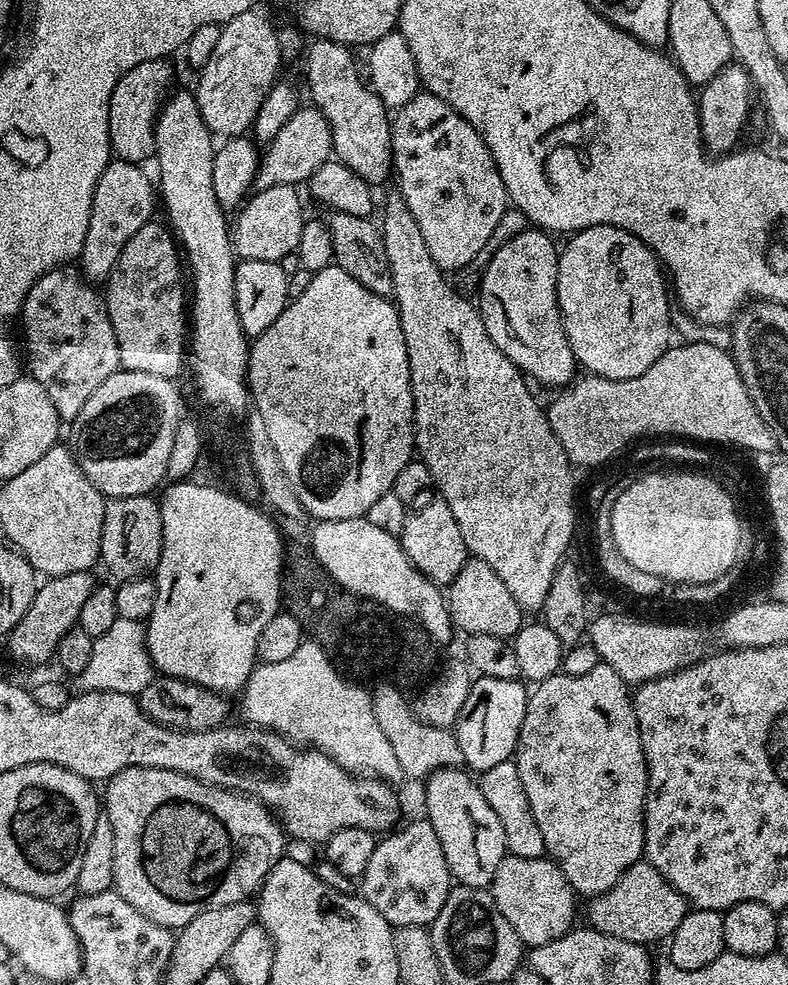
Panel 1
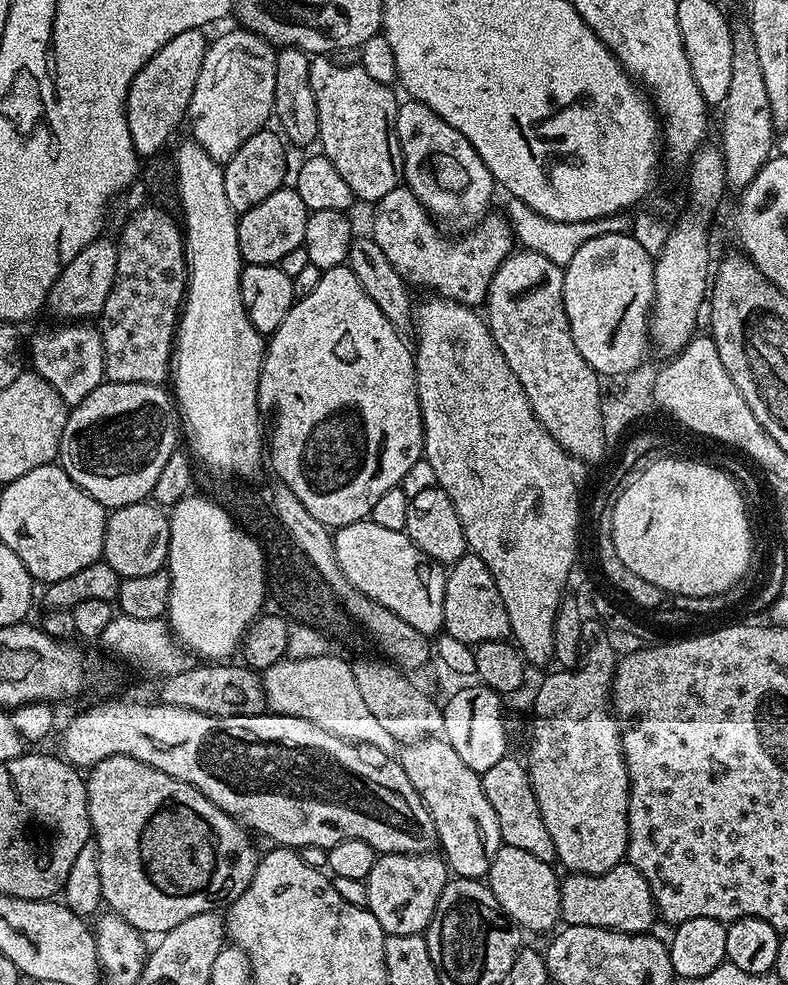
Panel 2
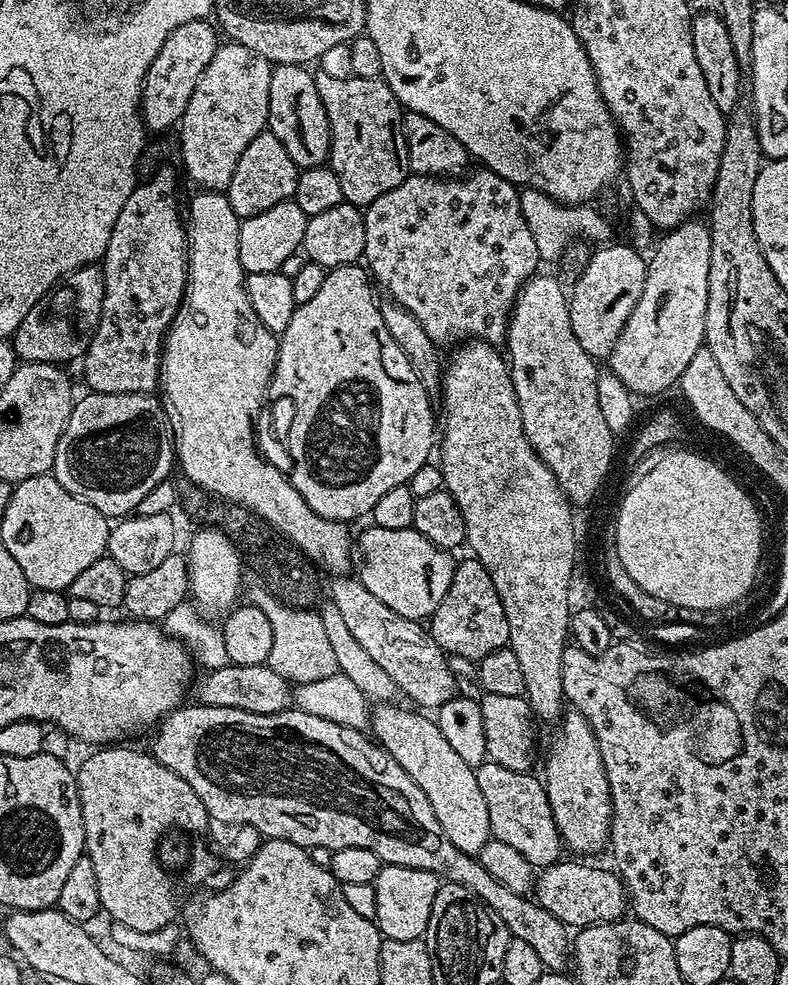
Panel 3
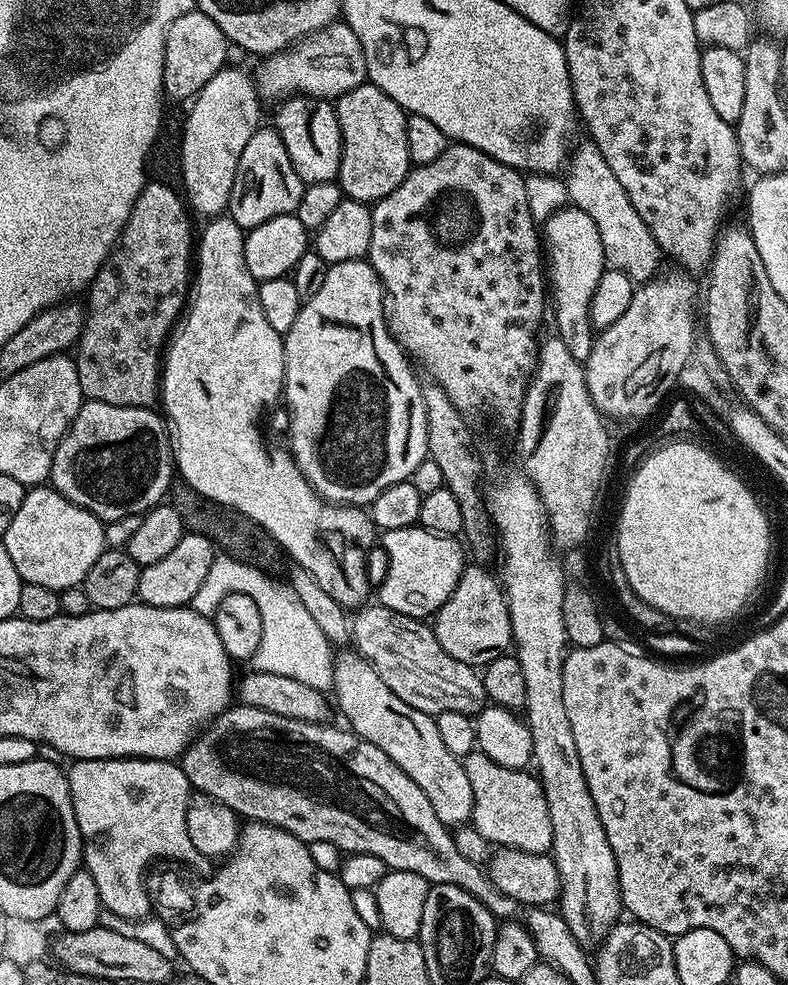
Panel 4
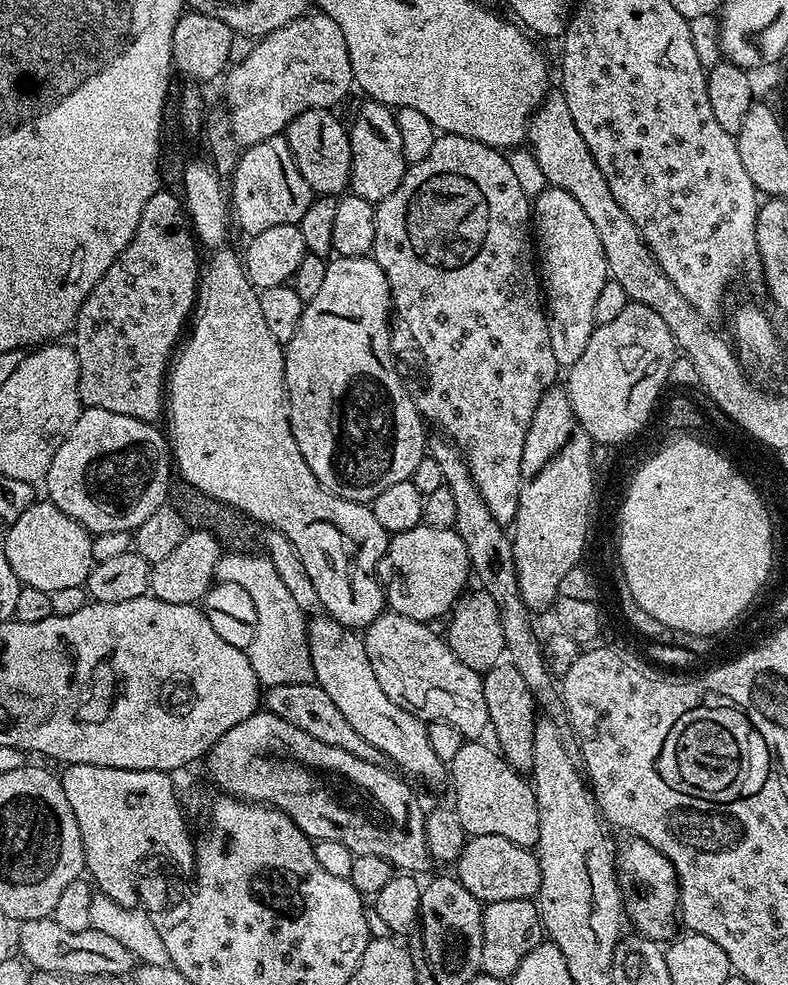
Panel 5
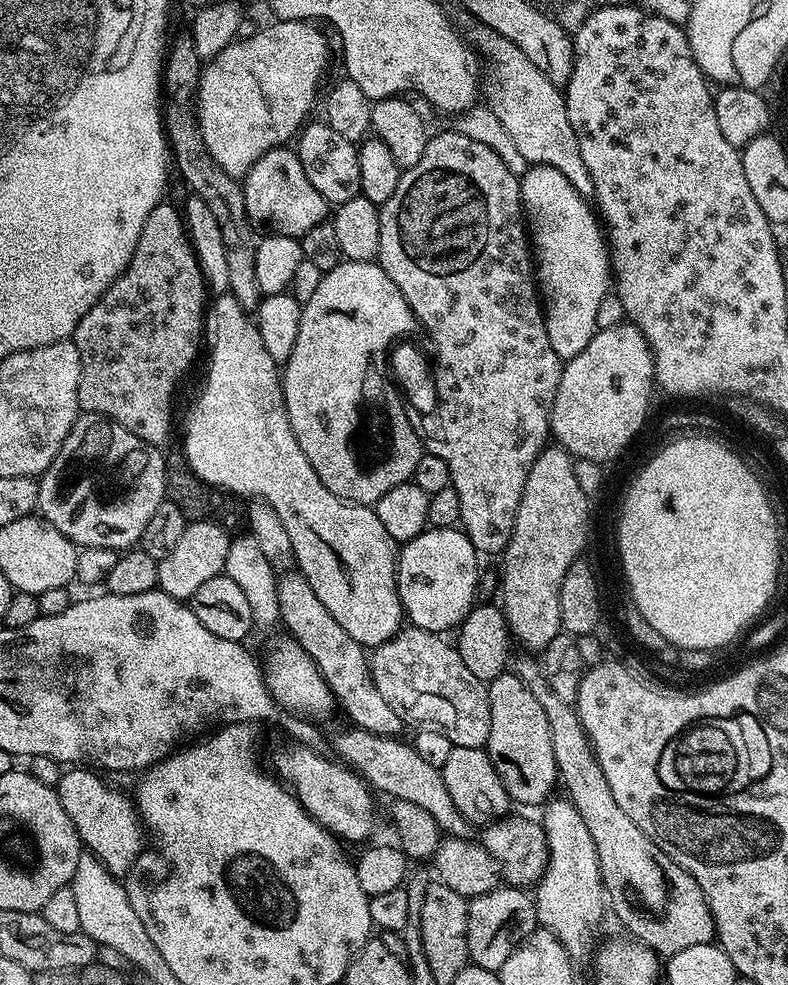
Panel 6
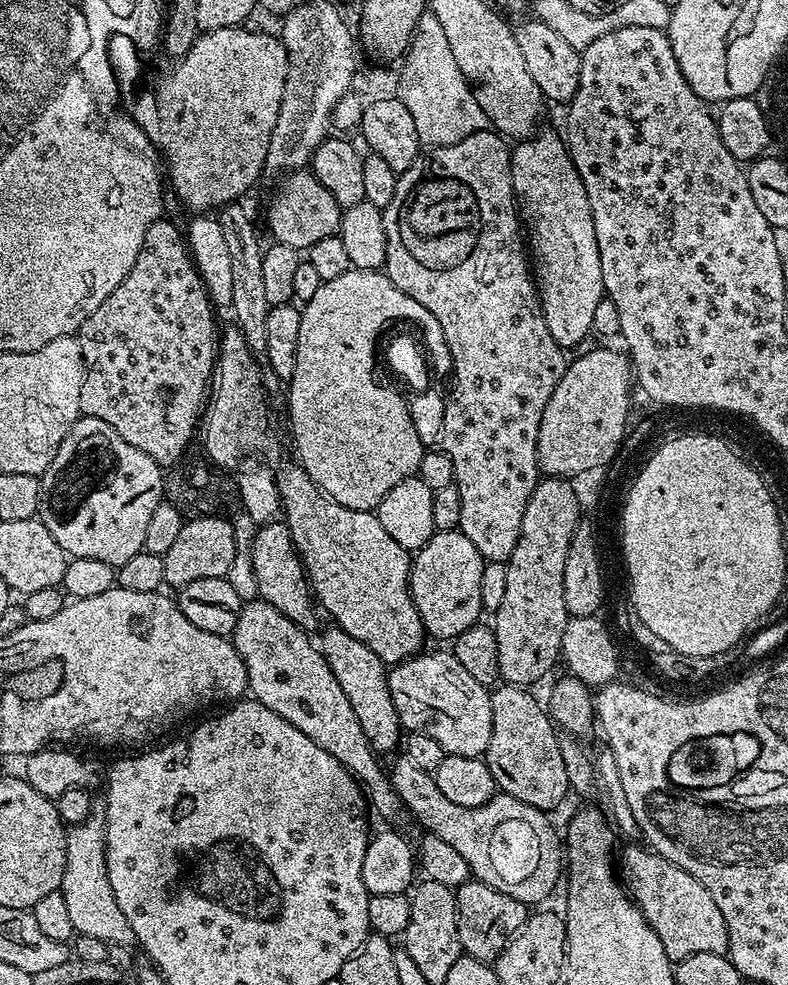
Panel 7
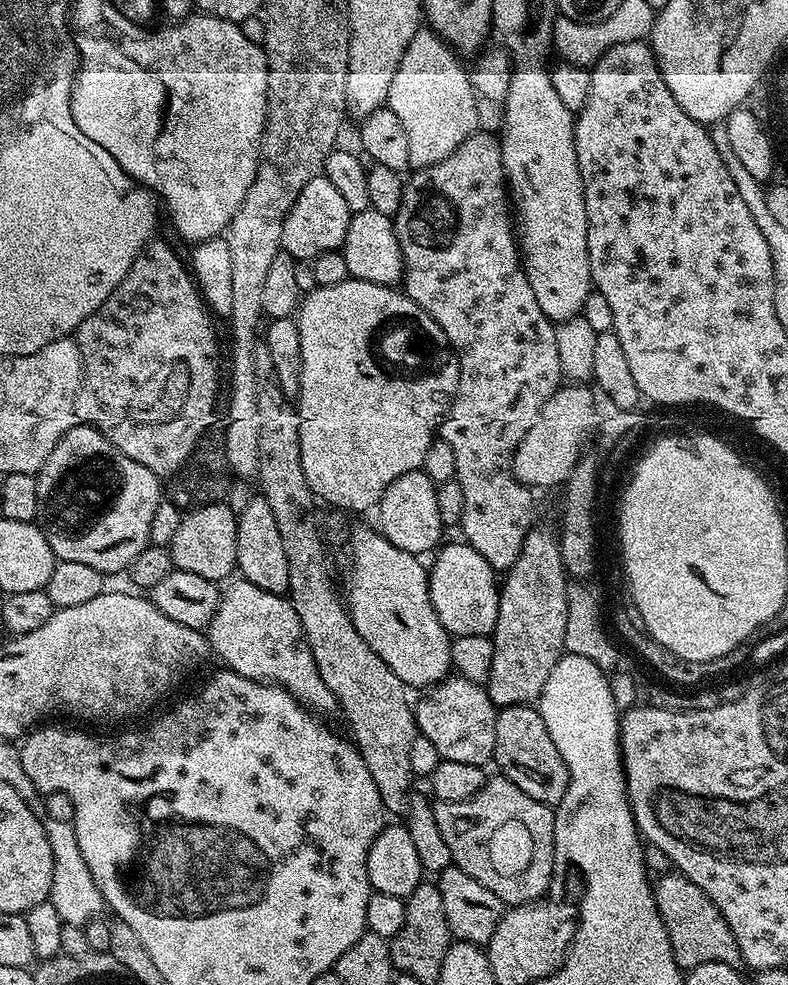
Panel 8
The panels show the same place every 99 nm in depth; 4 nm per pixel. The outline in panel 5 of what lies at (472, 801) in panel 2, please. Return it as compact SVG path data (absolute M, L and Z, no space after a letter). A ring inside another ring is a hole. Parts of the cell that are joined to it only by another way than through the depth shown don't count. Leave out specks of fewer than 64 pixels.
M327 614L313 615L307 621L307 630L315 683L330 694L346 722L350 722L350 726L370 742L370 746L377 748L381 757L388 759L389 756L397 764L397 769L405 768L428 784L440 784L443 780L445 783L450 772L445 760L438 758L430 747L428 724L413 712L402 710L398 702L390 702L390 698L386 698L386 690L382 690L382 686L378 686L378 678L374 678L374 666L370 666L370 658L366 658L361 633L343 628Z

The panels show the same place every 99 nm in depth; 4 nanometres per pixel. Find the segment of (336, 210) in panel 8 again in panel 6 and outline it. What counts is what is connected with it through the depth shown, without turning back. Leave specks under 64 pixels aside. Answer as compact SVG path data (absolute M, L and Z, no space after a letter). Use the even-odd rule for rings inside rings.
M291 147L271 148L242 177L244 190L244 206L248 219L253 225L260 224L269 233L277 236L302 237L310 226L320 223L329 215L328 201L310 186L310 178L306 178L306 170L302 170L302 162Z

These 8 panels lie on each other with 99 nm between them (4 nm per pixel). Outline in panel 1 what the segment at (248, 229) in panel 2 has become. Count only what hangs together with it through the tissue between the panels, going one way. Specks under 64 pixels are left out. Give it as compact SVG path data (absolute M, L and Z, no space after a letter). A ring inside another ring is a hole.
M293 185L270 186L269 189L253 191L245 199L242 207L235 213L234 223L230 228L232 250L240 260L257 260L258 262L283 261L283 256L291 257L298 246L298 238L302 238L302 226L306 219L304 208L300 205L300 196Z

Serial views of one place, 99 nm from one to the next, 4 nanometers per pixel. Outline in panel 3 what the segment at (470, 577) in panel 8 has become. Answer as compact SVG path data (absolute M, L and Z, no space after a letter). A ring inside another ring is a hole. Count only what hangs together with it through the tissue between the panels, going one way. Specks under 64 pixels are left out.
M368 526L360 540L358 536L358 578L366 590L370 590L378 602L386 602L390 610L411 620L424 622L438 610L442 598L446 598L446 590L450 590L456 569L452 556L451 551L434 546L434 542L427 540L413 527L386 530Z

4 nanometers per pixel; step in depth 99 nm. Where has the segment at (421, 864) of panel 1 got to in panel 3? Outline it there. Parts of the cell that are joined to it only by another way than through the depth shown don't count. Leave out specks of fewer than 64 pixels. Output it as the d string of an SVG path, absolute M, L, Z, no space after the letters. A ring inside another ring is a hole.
M383 865L375 882L377 908L374 923L379 928L381 937L398 942L421 939L430 922L430 910L434 910L434 898L441 883L440 877L430 874L430 870Z

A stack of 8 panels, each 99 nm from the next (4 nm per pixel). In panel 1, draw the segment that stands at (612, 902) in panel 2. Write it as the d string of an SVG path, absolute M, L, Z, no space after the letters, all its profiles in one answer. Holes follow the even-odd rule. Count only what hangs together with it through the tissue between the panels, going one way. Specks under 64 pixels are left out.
M643 858L631 864L613 888L591 897L587 904L587 923L591 927L607 936L645 946L653 946L659 940L667 941L690 910L684 896L678 894L678 890L674 890L674 886L670 886L670 882L666 882L666 878L662 878L662 874Z

